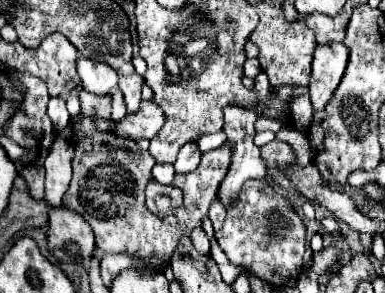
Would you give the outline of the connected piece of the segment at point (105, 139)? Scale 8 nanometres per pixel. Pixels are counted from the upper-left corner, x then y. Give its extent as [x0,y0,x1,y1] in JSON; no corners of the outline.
[64,116,230,262]

